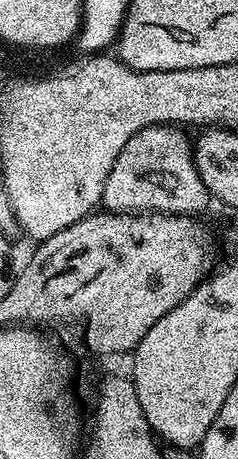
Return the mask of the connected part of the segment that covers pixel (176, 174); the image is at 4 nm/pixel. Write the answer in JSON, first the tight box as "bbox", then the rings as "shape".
{"bbox":[103,123,210,215],"shape":[[[172,123],[150,125],[135,133],[110,167],[103,208],[109,213],[200,215],[210,202],[210,194],[196,170],[193,142],[184,133]]]}

